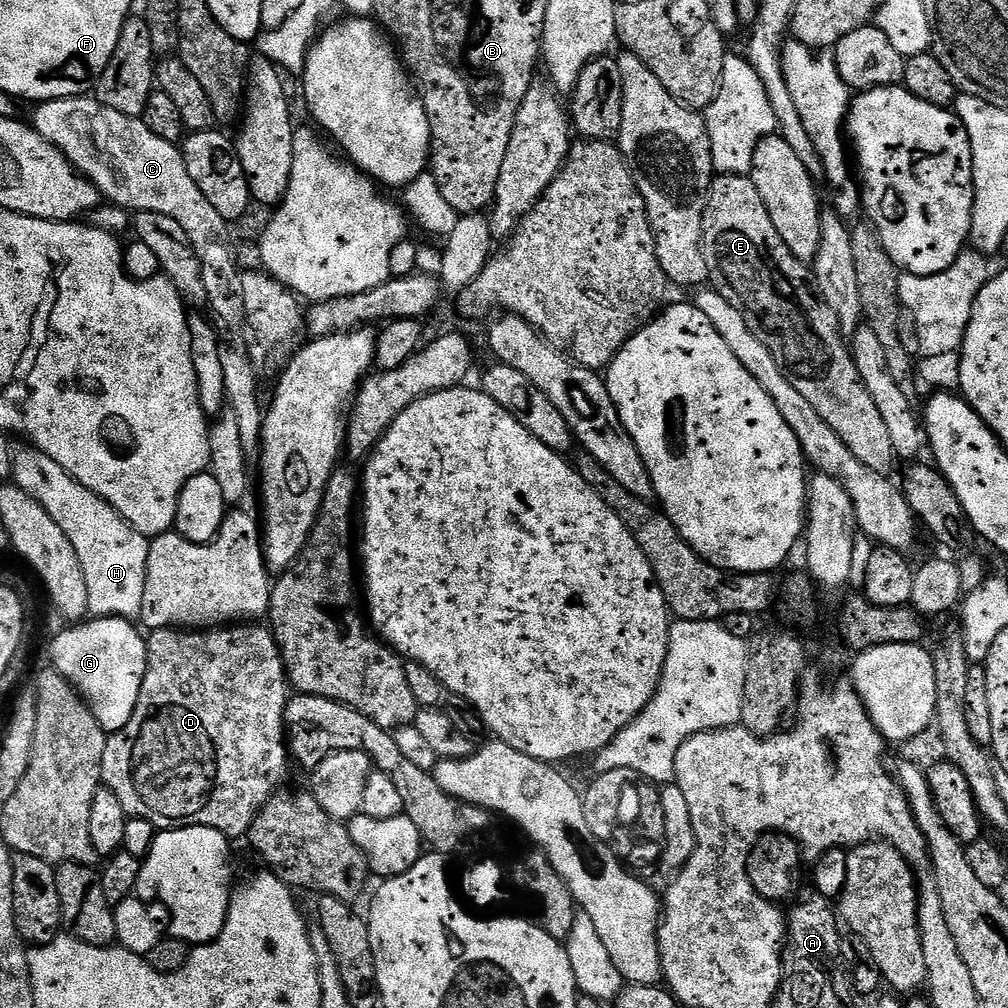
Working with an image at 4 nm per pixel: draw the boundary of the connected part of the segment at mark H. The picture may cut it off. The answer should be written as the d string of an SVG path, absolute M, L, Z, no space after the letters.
M31 446L17 447L12 454L12 480L30 498L34 498L62 526L62 534L70 538L70 546L82 562L86 574L88 611L96 618L119 617L135 621L142 610L142 594L146 586L146 558L149 537L134 530L102 498L82 486L54 458Z

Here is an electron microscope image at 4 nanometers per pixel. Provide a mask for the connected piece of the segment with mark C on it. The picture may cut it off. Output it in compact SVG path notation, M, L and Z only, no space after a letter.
M90 94L43 101L35 108L37 109L34 112L32 126L36 132L59 149L84 179L96 185L101 197L109 205L123 208L132 214L146 212L157 218L165 216L177 224L175 227L182 233L183 239L188 241L188 247L194 250L196 260L200 263L200 281L204 287L203 299L208 300L209 306L212 307L212 312L216 315L215 323L224 332L243 329L246 324L244 278L242 268L236 265L236 248L232 245L231 234L228 233L229 221L224 220L222 214L214 210L214 206L210 206L206 194L198 190L198 182L190 178L190 170L186 170L183 151L150 130L141 117L121 114Z

